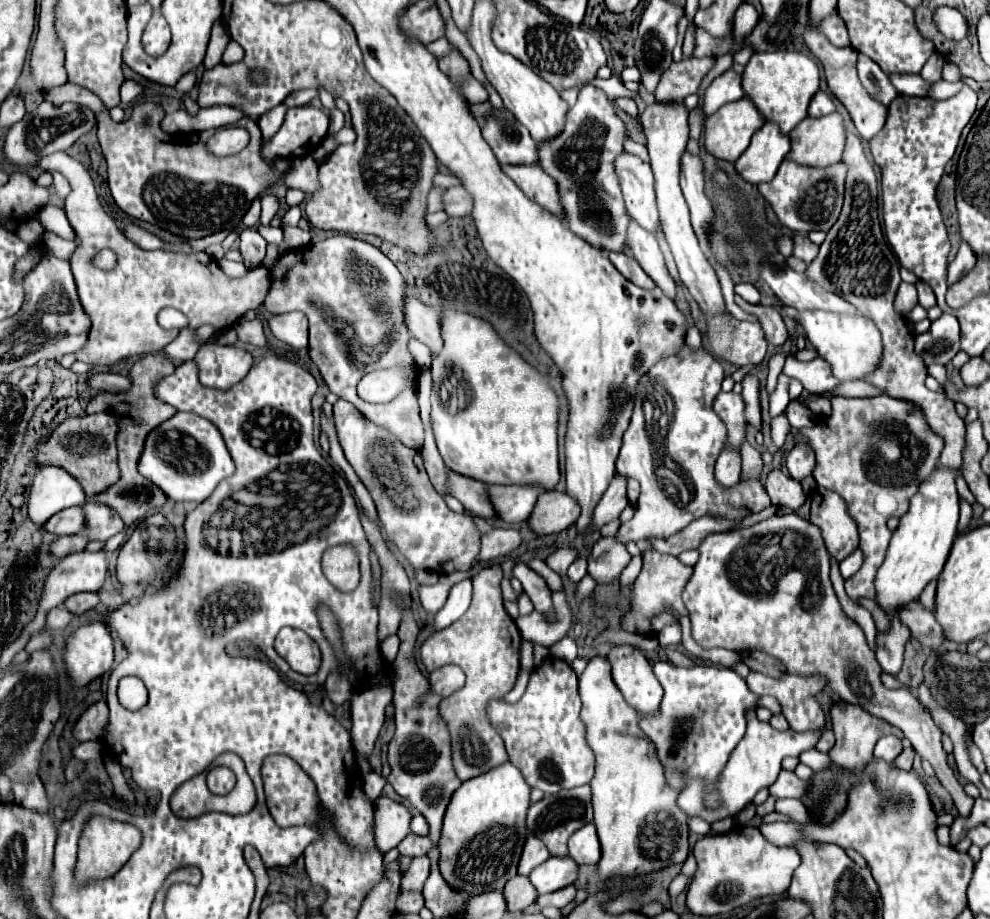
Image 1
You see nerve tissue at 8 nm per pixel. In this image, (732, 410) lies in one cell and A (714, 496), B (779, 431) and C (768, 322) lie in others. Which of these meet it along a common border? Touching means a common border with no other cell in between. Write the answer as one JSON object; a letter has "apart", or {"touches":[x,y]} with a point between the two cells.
{"A":{"touches":[720,418]},"B":"apart","C":"apart"}

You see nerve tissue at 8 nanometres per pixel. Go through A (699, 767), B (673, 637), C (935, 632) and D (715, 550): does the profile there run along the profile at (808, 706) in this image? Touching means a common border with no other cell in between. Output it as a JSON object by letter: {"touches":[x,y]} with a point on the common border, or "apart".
{"A":{"touches":[751,688]},"B":"apart","C":"apart","D":{"touches":[809,675]}}

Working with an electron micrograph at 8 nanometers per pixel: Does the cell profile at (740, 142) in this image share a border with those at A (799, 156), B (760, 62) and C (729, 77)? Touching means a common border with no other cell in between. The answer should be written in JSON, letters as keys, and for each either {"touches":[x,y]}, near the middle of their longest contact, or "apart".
{"A":"apart","B":{"touches":[755,107]},"C":{"touches":[723,105]}}

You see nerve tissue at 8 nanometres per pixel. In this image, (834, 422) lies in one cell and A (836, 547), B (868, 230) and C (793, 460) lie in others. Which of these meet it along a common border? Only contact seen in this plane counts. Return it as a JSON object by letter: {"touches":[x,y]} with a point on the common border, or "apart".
{"A":{"touches":[846,510]},"B":{"touches":[925,418]},"C":{"touches":[811,449]}}

